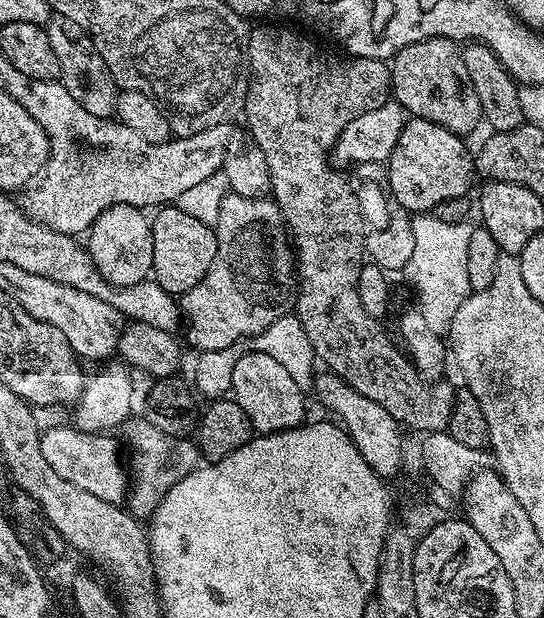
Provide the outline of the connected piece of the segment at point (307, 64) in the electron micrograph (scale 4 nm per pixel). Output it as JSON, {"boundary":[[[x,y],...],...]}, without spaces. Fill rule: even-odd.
{"boundary":[[[253,26],[248,32],[248,92],[244,98],[242,108],[242,116],[248,122],[248,131],[252,134],[255,150],[262,153],[262,157],[266,157],[266,165],[268,166],[268,174],[271,179],[270,191],[274,196],[276,204],[280,206],[280,212],[284,214],[284,221],[287,230],[290,232],[290,243],[294,248],[294,263],[298,268],[298,287],[300,283],[300,292],[296,295],[296,307],[294,303],[294,314],[300,319],[302,328],[306,331],[306,336],[313,343],[313,352],[316,354],[317,360],[329,372],[336,374],[347,382],[363,397],[368,397],[371,401],[376,401],[382,405],[383,409],[389,411],[394,417],[394,421],[400,423],[401,428],[409,431],[429,432],[447,432],[448,418],[452,412],[451,402],[439,403],[436,395],[431,391],[429,384],[416,371],[416,366],[408,358],[407,354],[394,342],[390,336],[384,332],[384,323],[379,319],[370,317],[370,313],[366,313],[366,309],[362,309],[362,301],[358,297],[358,277],[360,270],[366,262],[366,252],[364,250],[364,236],[366,234],[366,215],[360,212],[360,199],[356,196],[356,191],[352,188],[353,180],[347,179],[343,170],[337,169],[330,162],[330,152],[335,148],[338,137],[342,133],[342,129],[346,129],[346,125],[350,125],[350,121],[354,121],[354,117],[362,117],[362,113],[366,113],[370,109],[378,109],[384,103],[389,102],[392,93],[392,69],[385,60],[382,59],[358,59],[355,57],[343,57],[339,59],[336,55],[331,55],[328,51],[320,51],[320,47],[312,39],[307,39],[304,35],[299,35],[296,31],[291,31],[288,27],[256,27]]]}

